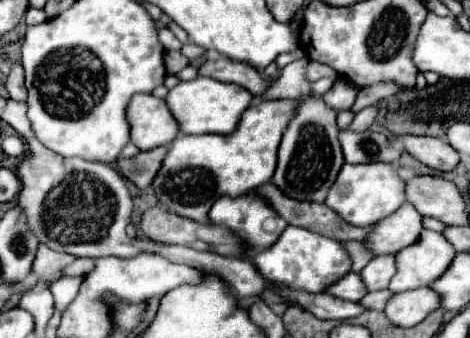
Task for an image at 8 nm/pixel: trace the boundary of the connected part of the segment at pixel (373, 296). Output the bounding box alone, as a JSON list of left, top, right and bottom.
[360,290,394,310]

